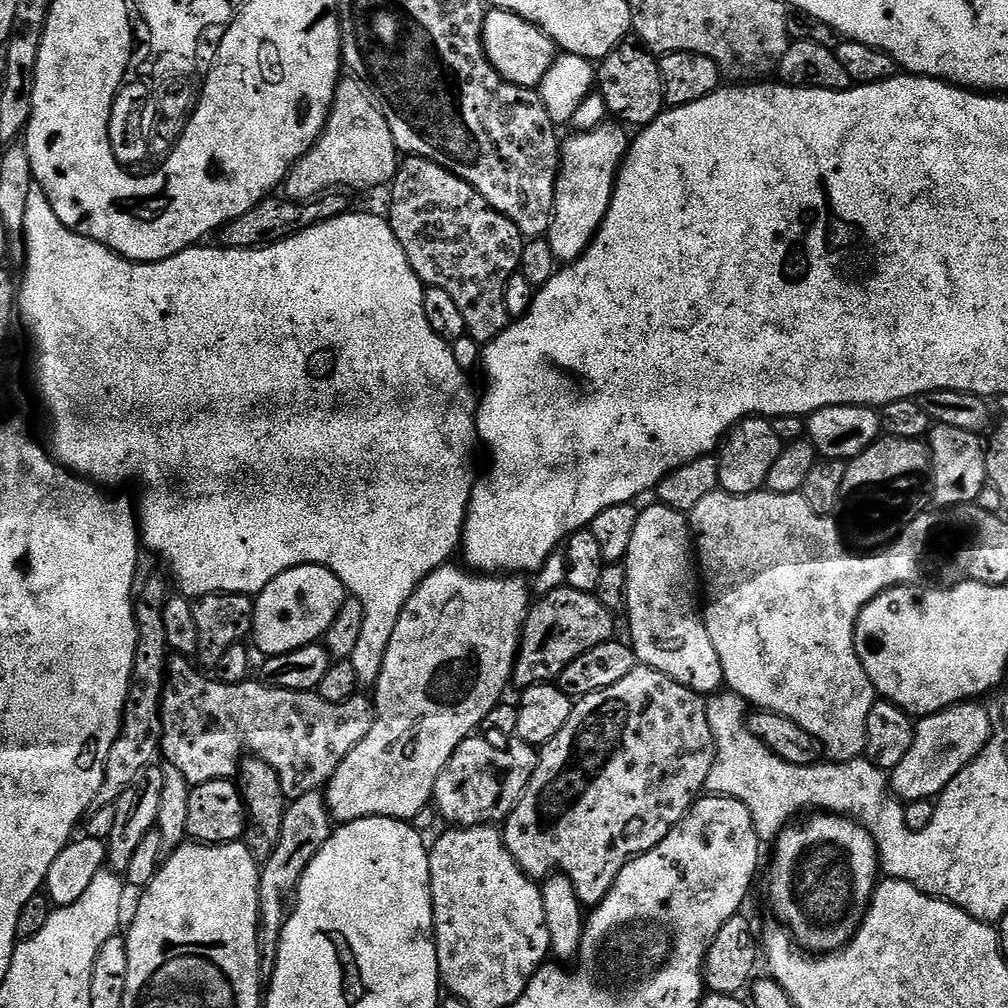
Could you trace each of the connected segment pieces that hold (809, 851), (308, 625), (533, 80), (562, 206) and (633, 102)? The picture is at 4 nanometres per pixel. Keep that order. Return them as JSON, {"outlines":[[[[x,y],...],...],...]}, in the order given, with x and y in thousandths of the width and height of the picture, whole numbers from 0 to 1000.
{"outlines":[[[[824,808],[807,810],[810,811],[799,817],[790,815],[779,821],[768,834],[770,850],[766,853],[766,903],[774,911],[773,916],[786,926],[796,940],[807,946],[820,946],[833,943],[853,922],[853,916],[861,908],[861,900],[869,887],[875,860],[869,833],[853,814]]],[[[305,560],[276,569],[264,585],[253,592],[249,634],[254,635],[263,652],[284,649],[305,639],[314,638],[335,613],[343,594],[341,578],[325,563]]],[[[485,7],[480,14],[480,49],[494,73],[502,81],[519,87],[535,88],[542,77],[542,69],[550,65],[554,49],[551,42],[521,16]]],[[[601,121],[584,131],[571,131],[556,144],[556,172],[552,175],[552,191],[548,219],[542,237],[554,260],[575,257],[587,243],[601,212],[605,208],[611,188],[611,174],[619,164],[625,135],[611,121]]],[[[626,43],[616,44],[605,55],[594,61],[591,67],[591,83],[601,101],[604,112],[616,124],[638,125],[648,123],[661,107],[655,62],[642,48]]]]}

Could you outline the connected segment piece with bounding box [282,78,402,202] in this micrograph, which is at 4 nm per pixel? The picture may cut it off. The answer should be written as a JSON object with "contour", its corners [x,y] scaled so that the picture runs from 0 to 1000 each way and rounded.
{"contour":[[[356,77],[348,78],[338,78],[317,140],[286,170],[286,178],[280,184],[285,197],[313,198],[334,185],[338,188],[377,187],[392,177],[399,155],[391,141],[391,133],[387,133],[387,125],[365,84]]]}

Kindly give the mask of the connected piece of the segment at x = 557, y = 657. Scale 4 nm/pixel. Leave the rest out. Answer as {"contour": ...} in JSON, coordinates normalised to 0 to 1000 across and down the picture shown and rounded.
{"contour":[[[558,582],[541,590],[541,595],[536,595],[527,600],[524,605],[524,616],[520,618],[520,630],[516,633],[516,648],[512,650],[512,663],[508,666],[508,679],[513,684],[519,685],[531,679],[542,679],[555,676],[558,665],[573,653],[573,649],[581,649],[589,641],[608,634],[612,630],[612,612],[601,601],[597,601],[595,594],[585,587]]]}

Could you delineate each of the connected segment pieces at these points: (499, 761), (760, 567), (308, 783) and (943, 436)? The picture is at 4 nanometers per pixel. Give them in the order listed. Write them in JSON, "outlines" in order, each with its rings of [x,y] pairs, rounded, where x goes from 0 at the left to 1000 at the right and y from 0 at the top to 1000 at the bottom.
{"outlines":[[[[476,729],[465,730],[452,741],[431,780],[431,802],[436,813],[438,810],[445,813],[445,818],[454,821],[469,821],[472,817],[491,818],[499,814],[518,792],[530,764],[536,758],[533,743],[521,734],[487,738]]],[[[712,486],[708,490],[700,490],[692,502],[685,509],[685,523],[688,533],[688,548],[692,553],[692,563],[696,568],[696,579],[702,582],[700,598],[697,600],[698,620],[704,629],[704,637],[708,637],[708,645],[712,645],[712,654],[716,657],[718,666],[718,678],[725,686],[728,686],[742,695],[743,699],[760,706],[771,706],[796,720],[800,728],[809,732],[811,739],[815,740],[818,747],[821,746],[826,755],[836,756],[839,754],[852,754],[858,749],[859,740],[859,716],[863,712],[863,704],[871,696],[871,688],[855,657],[849,648],[849,618],[855,609],[855,605],[871,589],[875,589],[884,583],[901,581],[901,572],[909,566],[910,549],[913,548],[914,540],[917,539],[919,527],[919,514],[914,511],[905,517],[905,524],[899,522],[888,533],[884,547],[877,552],[866,556],[845,555],[834,547],[833,537],[829,529],[834,526],[834,521],[825,516],[824,511],[810,512],[805,505],[804,498],[793,488],[788,490],[768,490],[761,486],[755,486],[748,490],[729,492],[723,488]]],[[[175,653],[167,660],[167,676],[163,679],[163,691],[159,697],[159,746],[166,757],[181,764],[181,772],[185,772],[191,780],[233,767],[236,752],[247,746],[268,756],[287,795],[295,794],[300,792],[300,788],[318,785],[335,764],[343,748],[347,748],[347,744],[351,744],[351,740],[355,740],[355,736],[359,736],[359,732],[367,728],[367,720],[371,720],[373,715],[370,695],[366,691],[364,694],[360,688],[348,690],[338,698],[328,698],[313,686],[293,687],[270,683],[267,679],[250,673],[243,675],[241,679],[219,679],[214,673],[205,675],[197,667],[197,662],[190,663],[190,658],[187,653]]],[[[929,421],[919,439],[925,454],[925,500],[930,505],[949,505],[953,500],[971,497],[974,486],[980,480],[978,466],[978,440],[971,432],[962,427],[950,427],[946,423]]]]}

